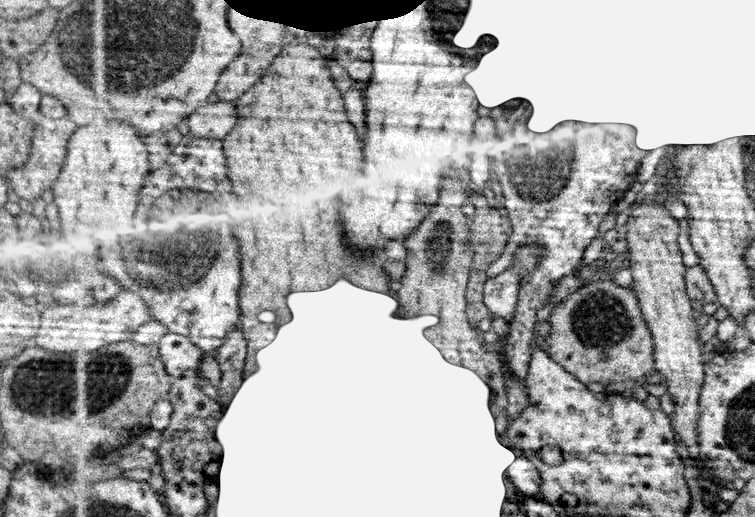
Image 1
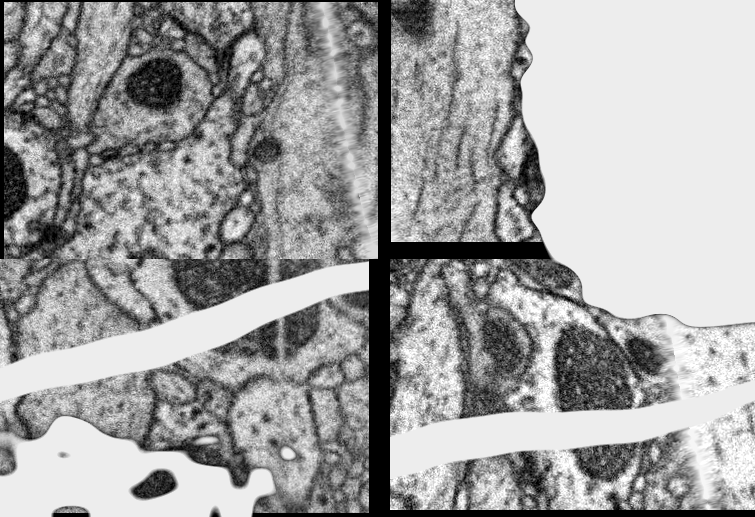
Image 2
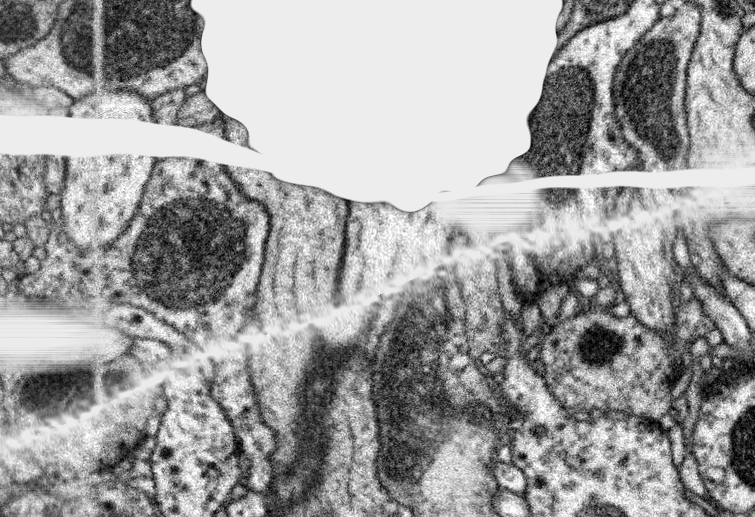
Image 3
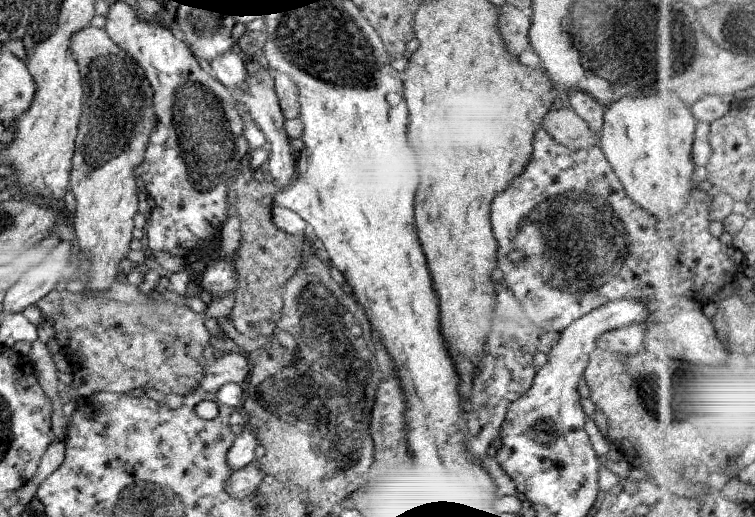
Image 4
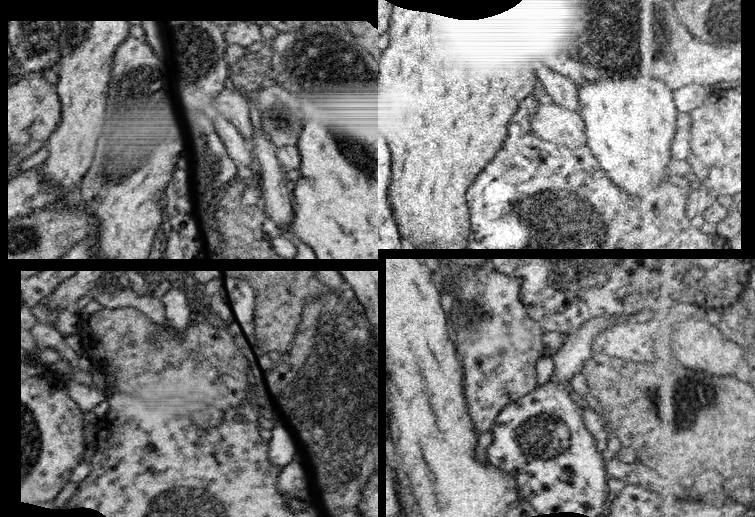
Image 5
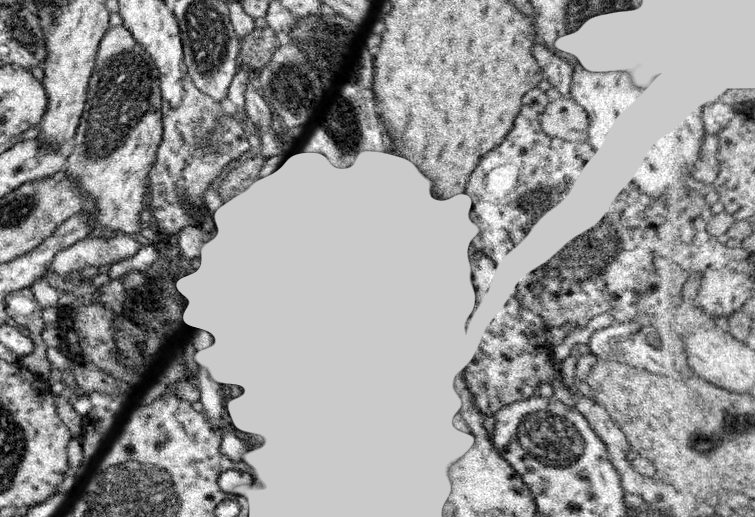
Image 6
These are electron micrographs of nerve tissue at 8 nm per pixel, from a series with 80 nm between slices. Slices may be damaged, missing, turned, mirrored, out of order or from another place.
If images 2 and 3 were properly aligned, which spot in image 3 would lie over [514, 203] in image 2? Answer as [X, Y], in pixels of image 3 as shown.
[245, 481]

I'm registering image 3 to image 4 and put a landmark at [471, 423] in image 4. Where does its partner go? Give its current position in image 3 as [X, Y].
[275, 432]

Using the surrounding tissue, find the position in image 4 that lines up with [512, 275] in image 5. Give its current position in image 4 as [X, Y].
[512, 272]

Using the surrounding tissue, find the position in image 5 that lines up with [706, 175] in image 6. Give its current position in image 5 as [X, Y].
[677, 155]

